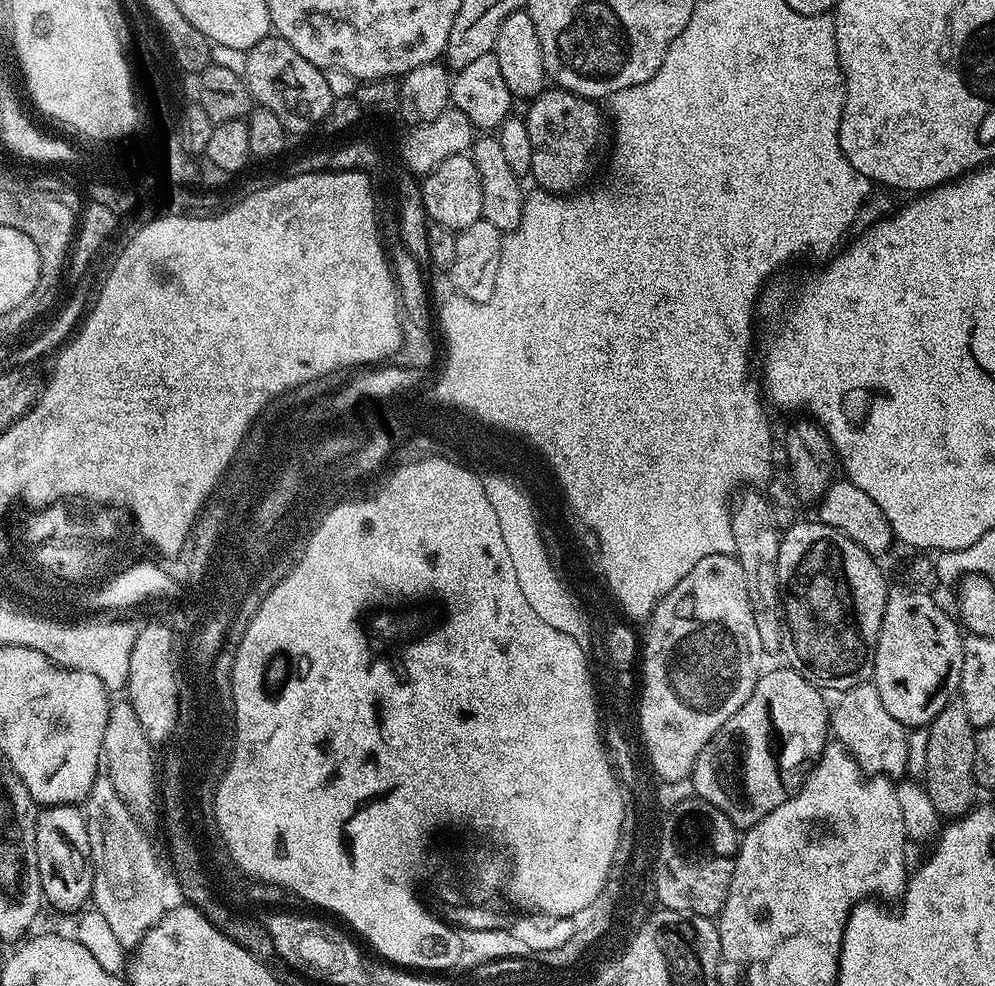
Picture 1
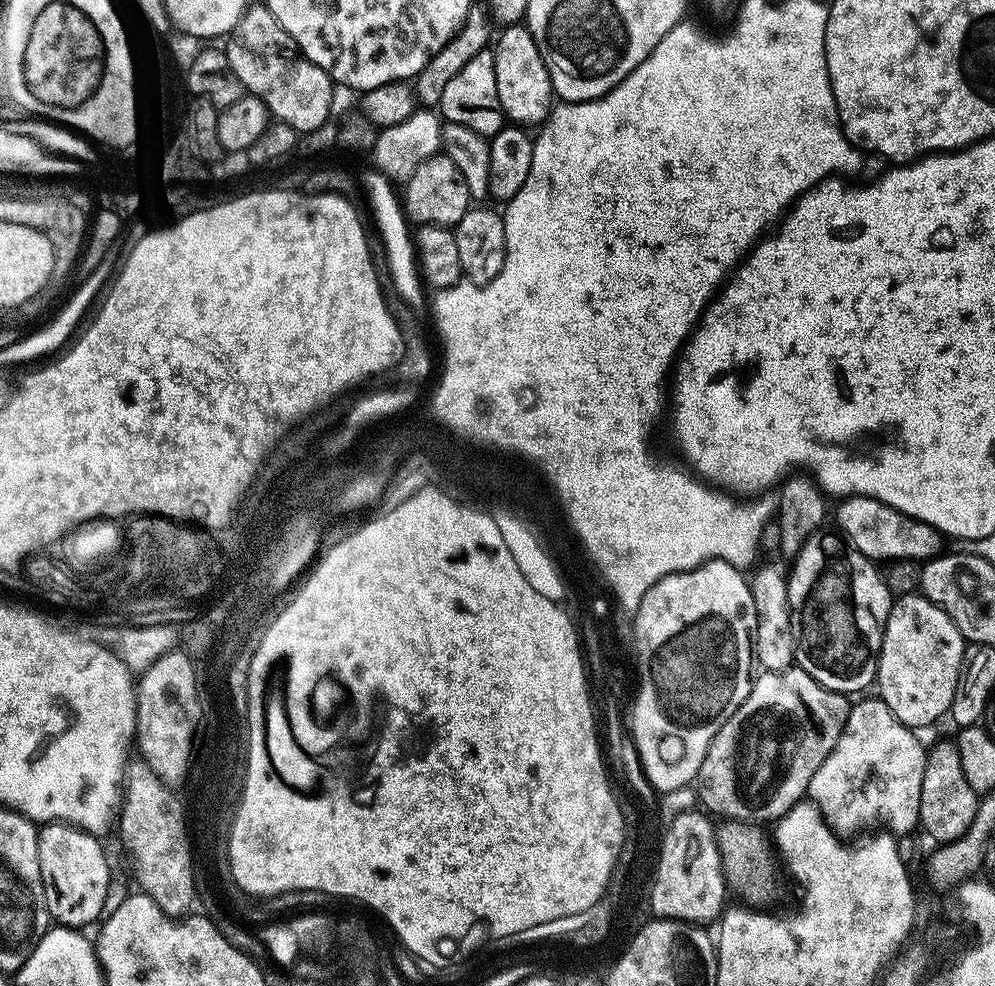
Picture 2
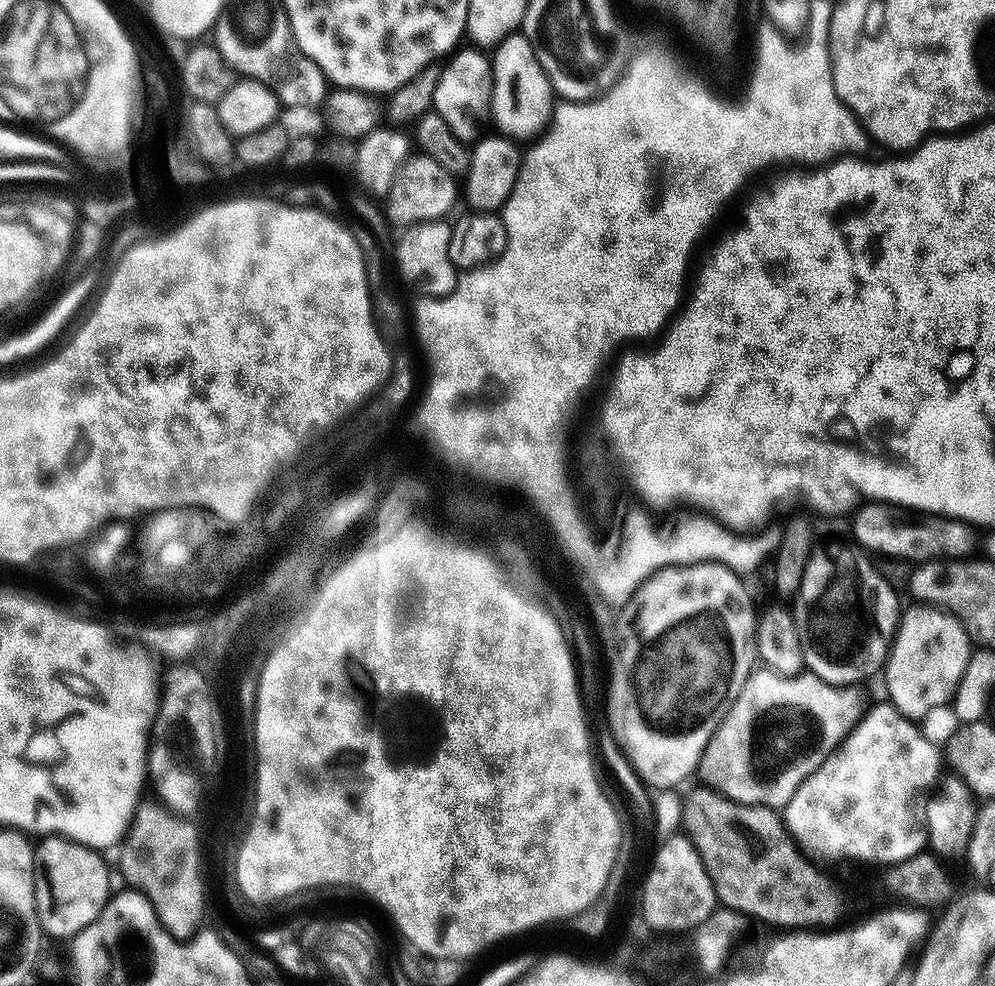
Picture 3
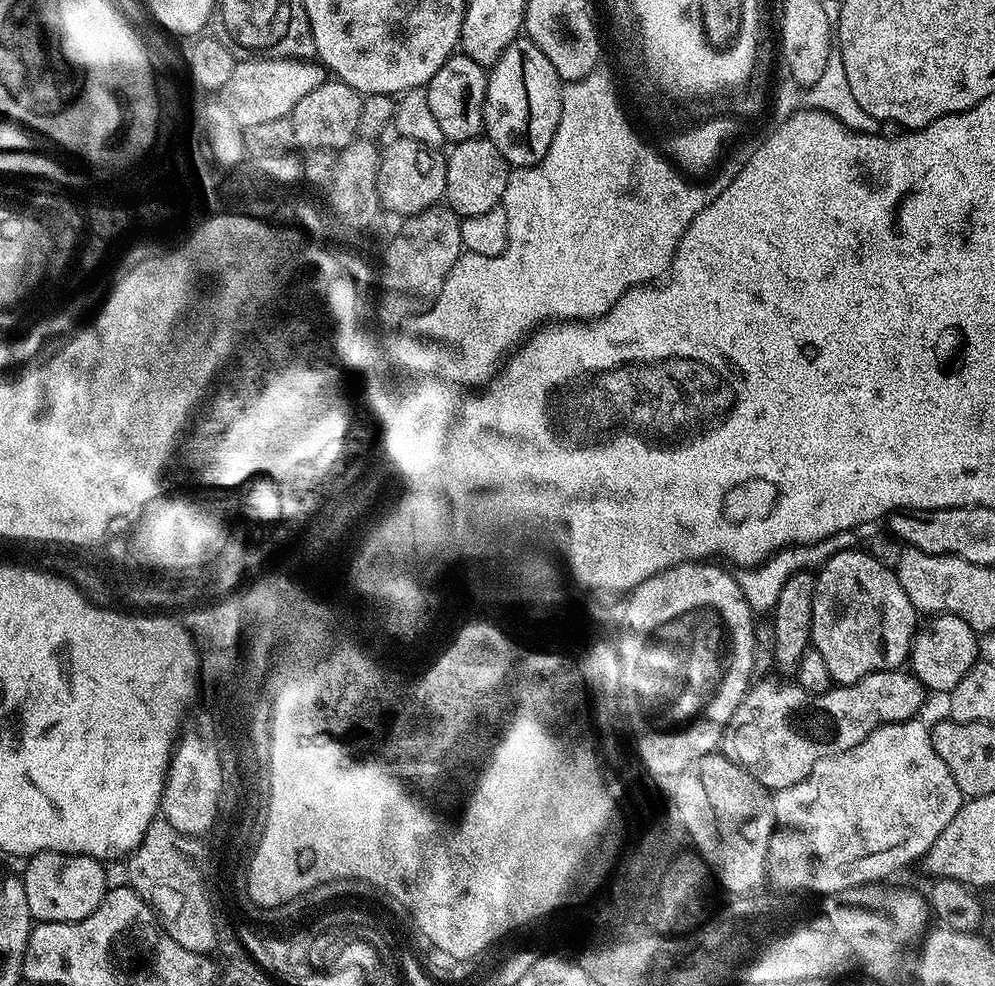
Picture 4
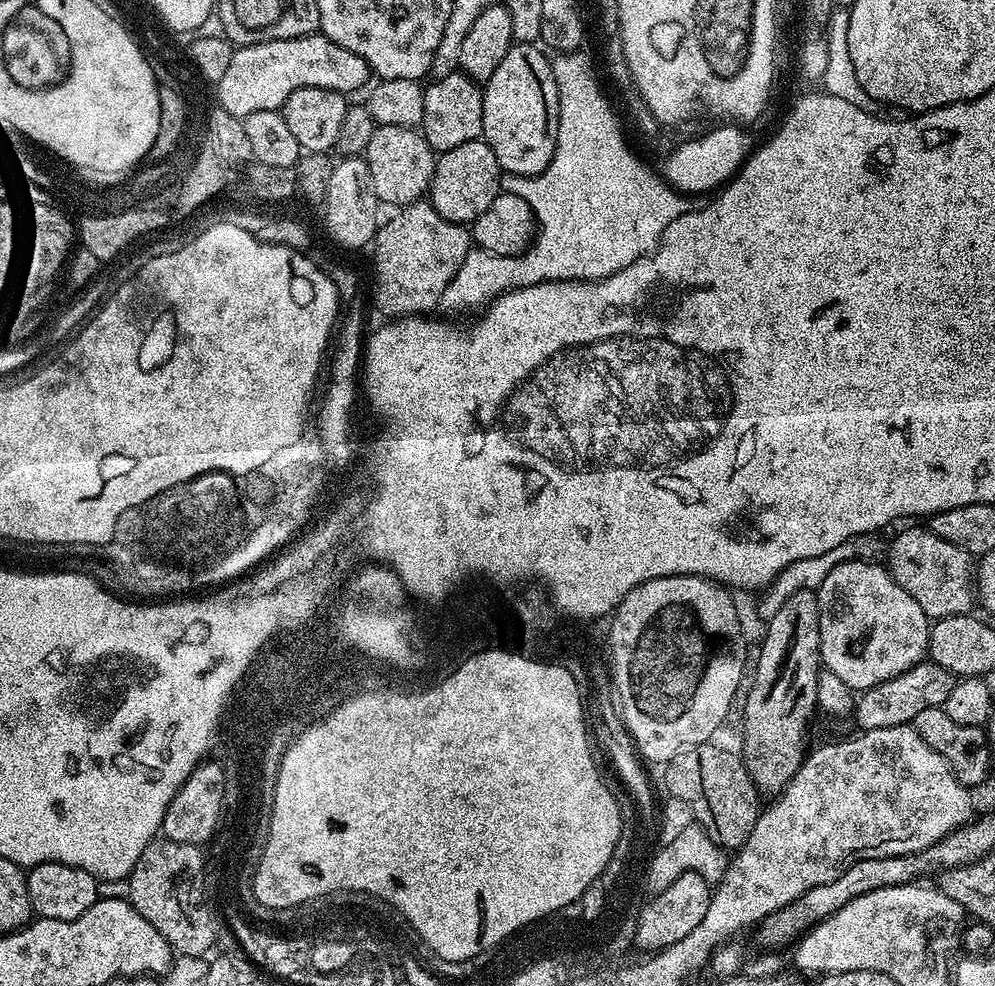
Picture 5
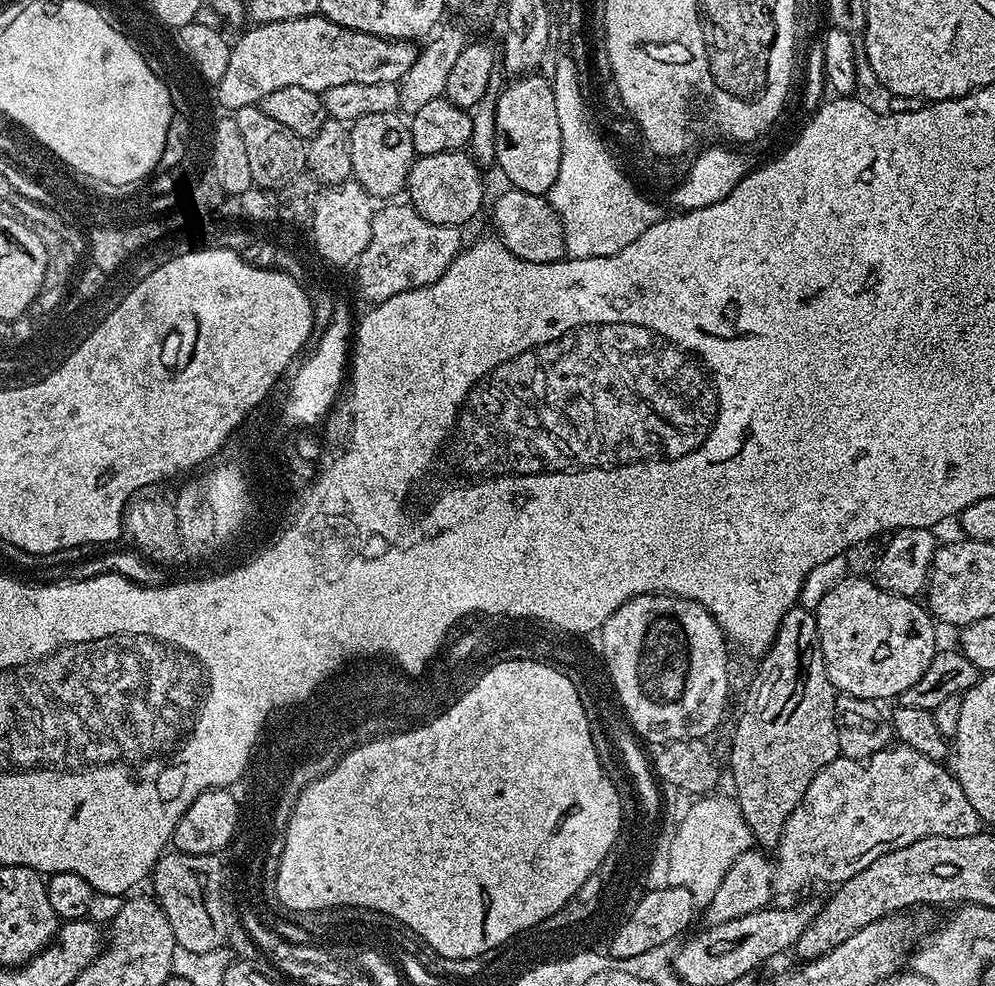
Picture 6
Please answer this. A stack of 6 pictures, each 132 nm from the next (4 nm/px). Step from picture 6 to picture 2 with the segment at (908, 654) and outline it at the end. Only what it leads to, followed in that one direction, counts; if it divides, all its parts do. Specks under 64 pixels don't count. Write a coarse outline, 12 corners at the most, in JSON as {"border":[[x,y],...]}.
{"border":[[814,532],[788,578],[795,667],[872,688],[892,609],[881,569]]}

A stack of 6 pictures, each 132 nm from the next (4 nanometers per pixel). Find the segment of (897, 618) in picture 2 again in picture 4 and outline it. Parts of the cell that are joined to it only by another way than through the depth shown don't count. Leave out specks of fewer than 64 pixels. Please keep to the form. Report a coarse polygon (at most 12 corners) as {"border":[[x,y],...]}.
{"border":[[936,614],[912,638],[910,671],[951,692],[978,662],[978,634]]}

